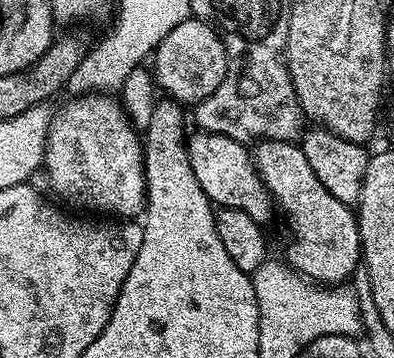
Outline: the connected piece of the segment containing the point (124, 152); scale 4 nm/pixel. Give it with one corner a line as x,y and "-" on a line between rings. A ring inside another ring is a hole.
78,94
70,99
74,100
53,113
50,131
46,134
44,173
59,196
57,199
67,200
90,212
107,212
110,218
141,217
146,206
146,171
139,129
131,123
125,109
113,95

